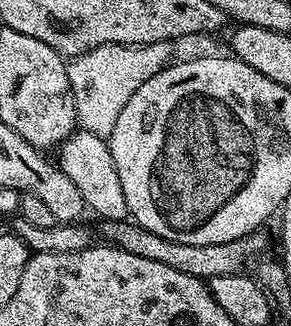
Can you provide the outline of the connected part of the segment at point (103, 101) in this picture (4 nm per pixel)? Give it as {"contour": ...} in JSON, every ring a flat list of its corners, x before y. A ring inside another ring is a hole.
{"contour":[[192,33,175,39,168,39,162,42,152,42,145,44,123,44,112,43,102,45,96,49,88,50,79,57,68,62,67,75,70,78,71,91,74,92,76,119,79,127,96,135,99,138,107,139,114,130,114,125,118,122,119,113,126,106,130,97,146,82,153,78,158,72,164,70,165,66,172,62,189,63,190,60,210,60,229,57,229,45,219,39,220,36,208,33]]}

